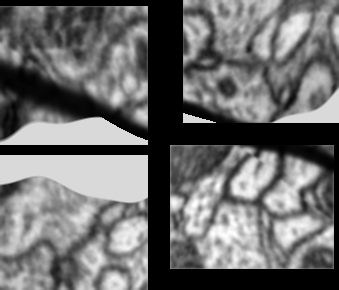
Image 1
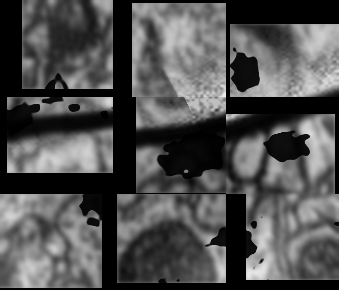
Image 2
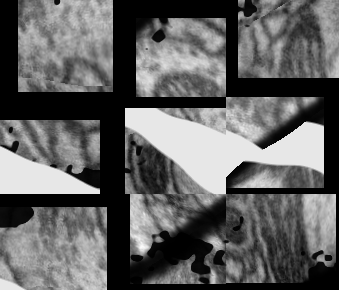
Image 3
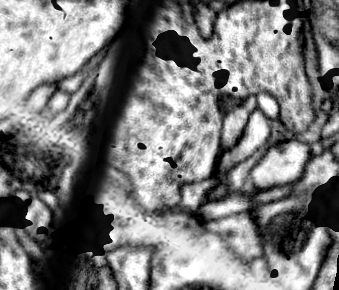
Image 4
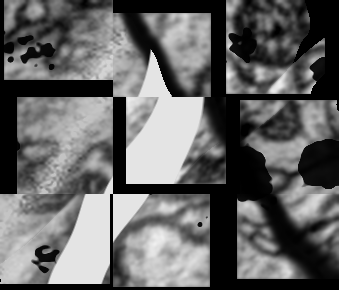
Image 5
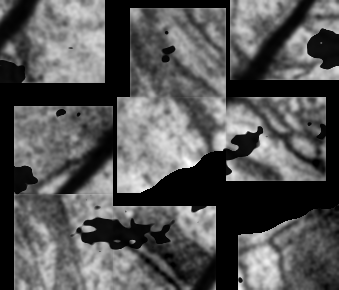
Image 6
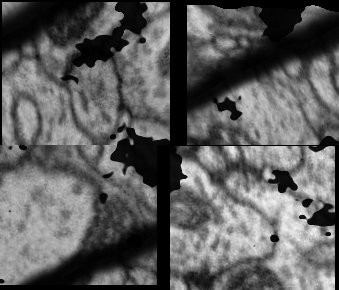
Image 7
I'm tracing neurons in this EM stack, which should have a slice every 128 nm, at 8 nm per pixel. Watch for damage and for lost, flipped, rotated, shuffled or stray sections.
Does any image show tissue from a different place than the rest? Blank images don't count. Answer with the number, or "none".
6

